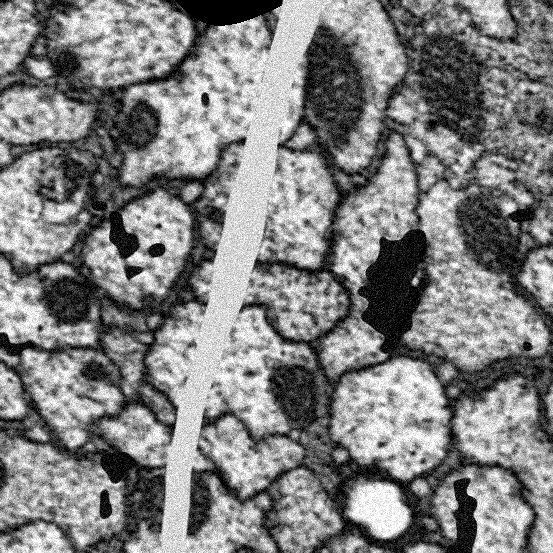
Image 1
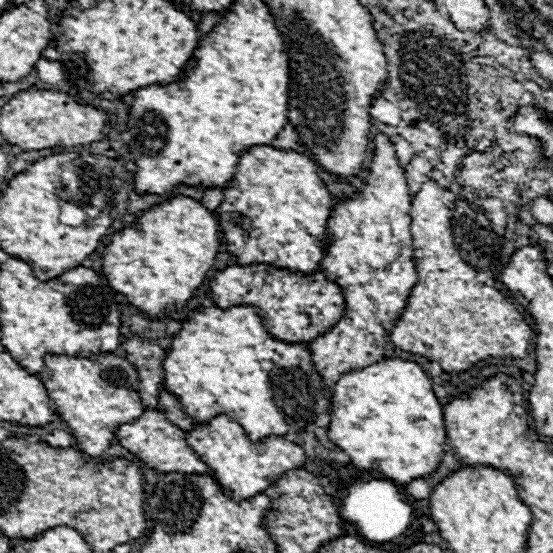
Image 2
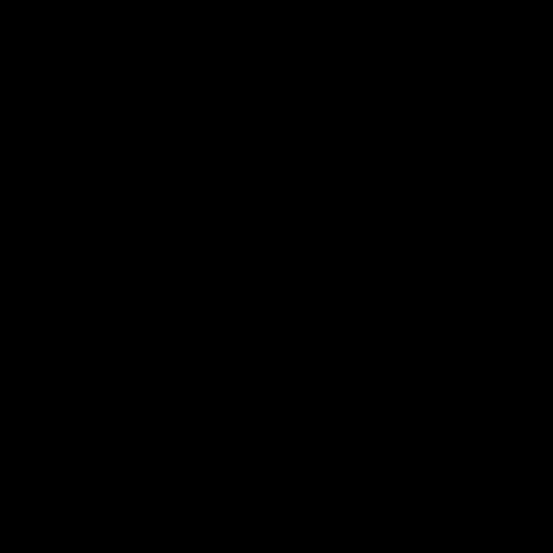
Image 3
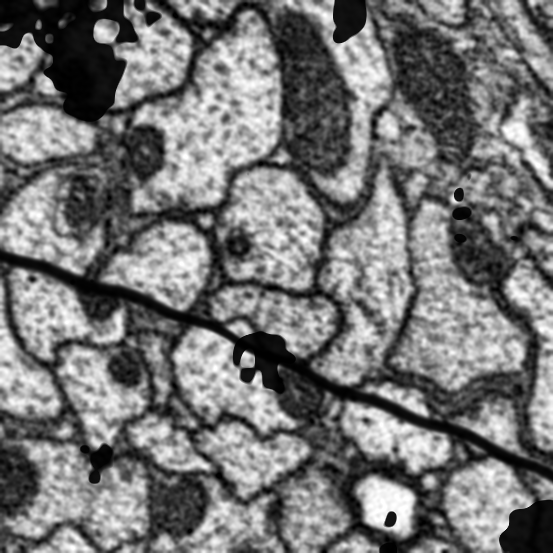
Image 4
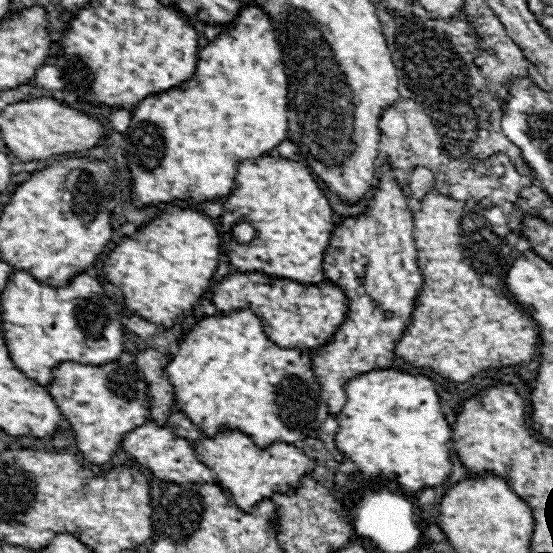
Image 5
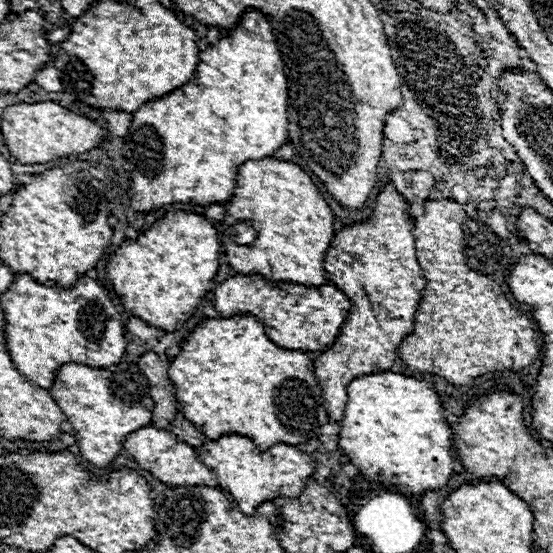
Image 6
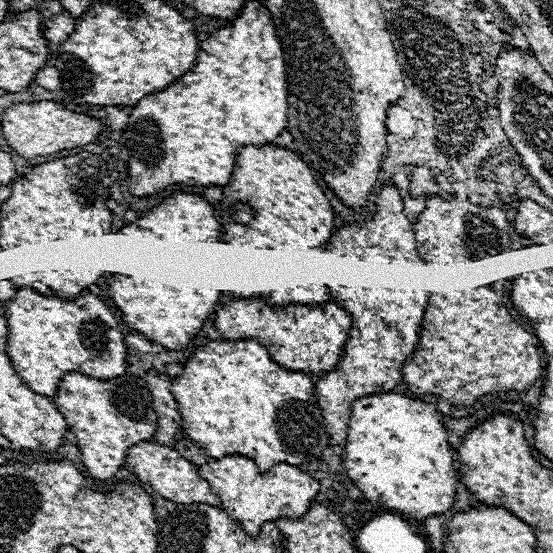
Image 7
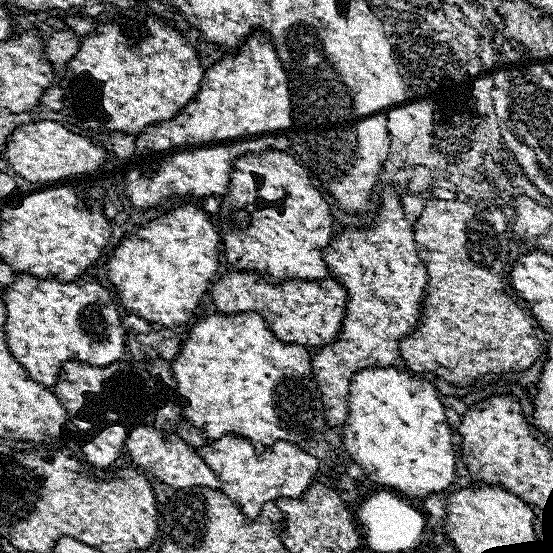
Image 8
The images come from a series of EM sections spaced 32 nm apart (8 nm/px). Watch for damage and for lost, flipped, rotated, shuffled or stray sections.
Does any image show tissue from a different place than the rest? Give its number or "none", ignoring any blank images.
none

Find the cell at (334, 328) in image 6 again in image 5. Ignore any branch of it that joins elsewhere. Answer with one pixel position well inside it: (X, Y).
(298, 317)

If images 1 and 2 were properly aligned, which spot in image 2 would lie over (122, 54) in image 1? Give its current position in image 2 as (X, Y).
(127, 55)

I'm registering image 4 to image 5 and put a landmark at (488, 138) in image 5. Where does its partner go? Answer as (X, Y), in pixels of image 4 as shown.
(486, 143)

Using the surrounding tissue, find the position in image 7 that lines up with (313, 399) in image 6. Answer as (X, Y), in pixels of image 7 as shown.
(314, 418)

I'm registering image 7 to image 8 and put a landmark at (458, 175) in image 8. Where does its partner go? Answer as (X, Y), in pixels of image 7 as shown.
(460, 178)

